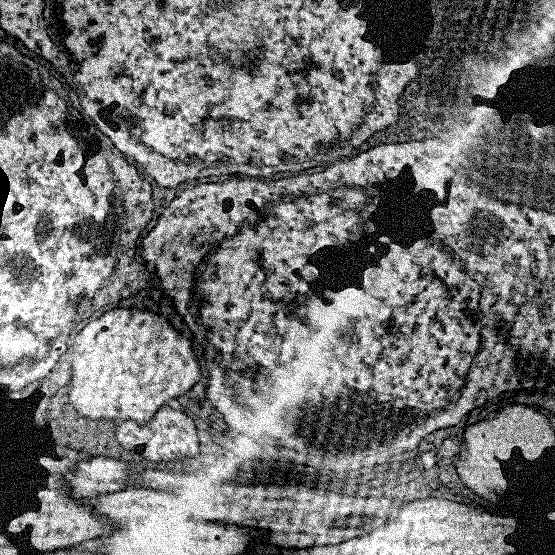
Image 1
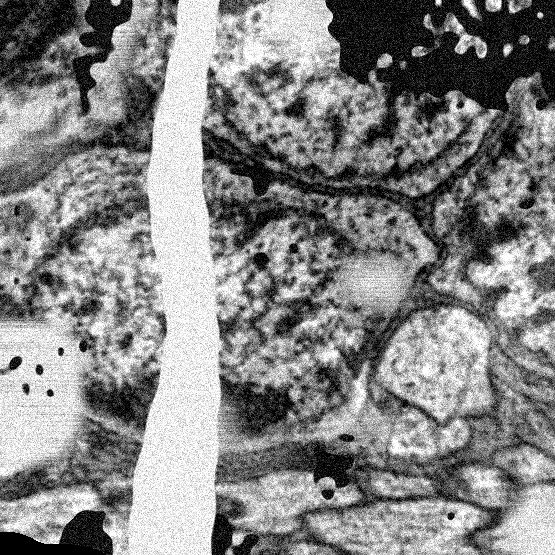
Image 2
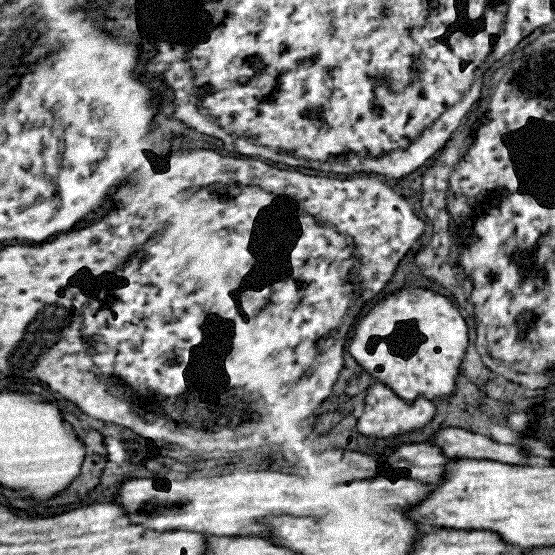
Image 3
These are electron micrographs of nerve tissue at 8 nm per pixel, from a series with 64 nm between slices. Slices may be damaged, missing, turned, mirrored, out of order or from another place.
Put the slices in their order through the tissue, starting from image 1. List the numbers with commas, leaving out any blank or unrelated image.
1, 2, 3

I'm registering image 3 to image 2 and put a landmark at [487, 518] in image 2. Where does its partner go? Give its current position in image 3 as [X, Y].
[435, 493]

